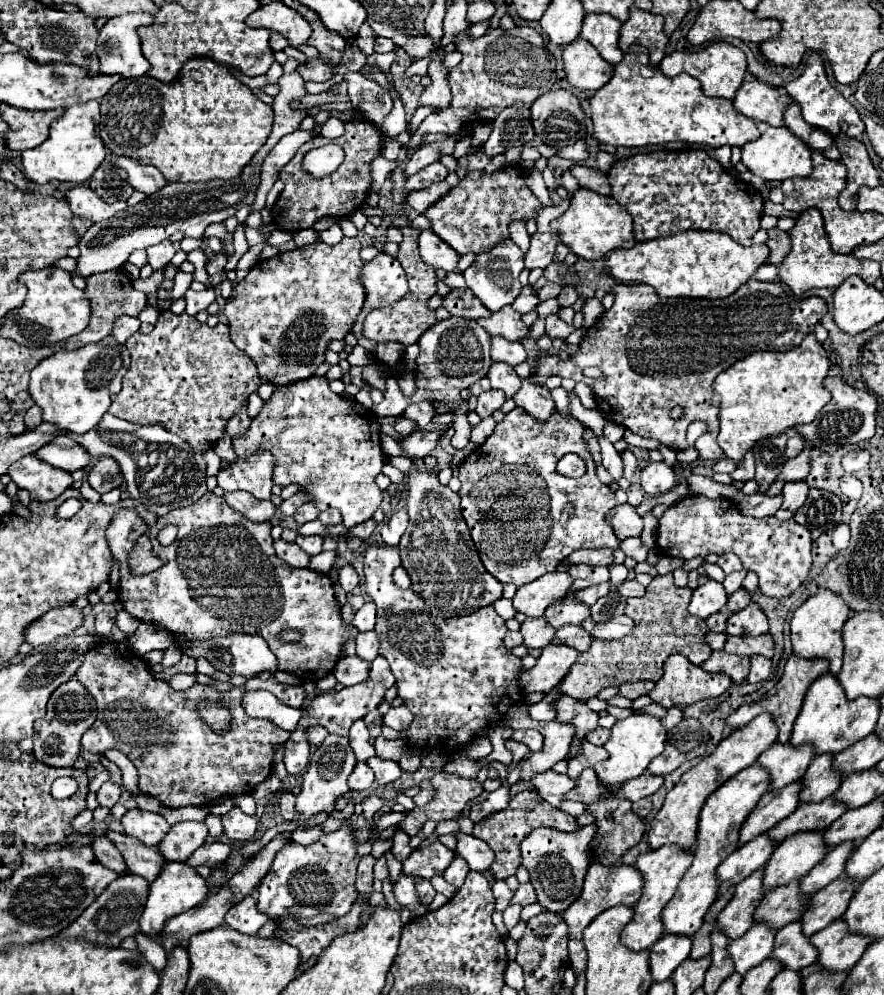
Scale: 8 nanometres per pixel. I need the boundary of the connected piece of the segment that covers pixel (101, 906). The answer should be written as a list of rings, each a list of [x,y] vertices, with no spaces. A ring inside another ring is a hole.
[[[133,873],[121,875],[105,889],[105,893],[101,893],[101,897],[97,897],[97,901],[93,901],[93,905],[89,905],[89,909],[81,913],[81,917],[77,917],[77,921],[73,921],[57,937],[83,937],[103,947],[119,947],[125,937],[131,937],[139,931],[139,917],[145,909],[147,895],[149,895],[149,881]]]

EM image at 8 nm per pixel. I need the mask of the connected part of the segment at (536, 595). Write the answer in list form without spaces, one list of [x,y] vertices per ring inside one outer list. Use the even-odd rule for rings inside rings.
[[[545,573],[541,579],[517,589],[513,605],[527,617],[541,617],[553,601],[561,601],[571,593],[573,577],[569,573]]]

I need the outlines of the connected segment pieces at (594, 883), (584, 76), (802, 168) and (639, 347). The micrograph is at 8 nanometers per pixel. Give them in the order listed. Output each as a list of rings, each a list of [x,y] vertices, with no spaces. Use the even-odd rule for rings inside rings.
[[[593,863],[585,875],[585,885],[583,885],[583,893],[581,897],[565,911],[565,923],[569,925],[569,959],[571,959],[571,965],[575,969],[575,973],[585,973],[585,967],[587,967],[587,953],[585,953],[585,945],[583,945],[583,929],[599,915],[603,913],[605,909],[613,907],[613,905],[635,905],[639,901],[639,897],[642,895],[643,889],[643,877],[640,871],[637,871],[635,867],[631,867],[631,885],[629,885],[629,891],[625,893],[623,889],[617,889],[617,885],[609,885],[609,873],[613,871],[613,867],[605,867],[605,865],[599,865],[599,863]]]
[[[581,37],[563,49],[563,63],[569,83],[577,89],[597,91],[613,75],[613,65],[605,63],[597,49]]]
[[[757,123],[761,137],[755,141],[749,141],[741,147],[743,151],[743,163],[745,167],[765,179],[765,181],[785,181],[789,177],[811,177],[811,149],[801,143],[799,137],[795,137],[787,127],[771,127],[765,123]]]
[[[747,281],[727,299],[721,301],[705,301],[705,299],[661,299],[655,295],[655,289],[649,285],[623,285],[617,283],[611,293],[615,295],[615,303],[609,311],[605,311],[593,327],[585,331],[581,337],[579,349],[575,355],[569,357],[567,365],[557,355],[541,353],[535,365],[535,371],[529,379],[535,381],[535,385],[545,385],[547,377],[559,375],[559,377],[571,377],[575,381],[583,381],[591,387],[593,397],[597,401],[597,409],[605,415],[607,421],[613,421],[625,429],[631,429],[633,433],[641,437],[651,437],[661,441],[663,445],[683,451],[689,447],[685,433],[689,423],[693,421],[705,421],[707,433],[703,433],[695,441],[695,449],[703,459],[721,459],[723,451],[717,445],[715,437],[719,431],[719,397],[713,389],[715,377],[729,369],[729,365],[737,363],[739,359],[757,353],[757,351],[789,351],[797,345],[801,345],[803,337],[813,333],[815,325],[823,319],[827,313],[827,305],[821,297],[807,297],[799,299],[791,293],[789,287],[783,283],[761,283],[761,281]],[[585,367],[599,367],[605,373],[603,381],[595,381],[589,377],[583,377]],[[673,407],[683,407],[685,415],[679,421],[673,421],[669,417],[669,411]]]

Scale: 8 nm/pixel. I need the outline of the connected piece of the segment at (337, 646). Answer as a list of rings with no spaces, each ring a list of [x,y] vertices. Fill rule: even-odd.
[[[205,493],[195,505],[185,509],[173,509],[167,515],[159,517],[157,523],[149,529],[153,551],[167,561],[157,571],[143,577],[131,575],[127,557],[133,545],[119,547],[119,545],[111,545],[109,541],[111,553],[119,561],[119,573],[121,573],[119,601],[123,603],[123,609],[139,621],[155,623],[157,627],[165,629],[167,633],[171,633],[181,641],[225,637],[231,633],[261,635],[269,643],[269,649],[273,651],[273,655],[277,657],[279,671],[293,673],[301,681],[317,681],[329,675],[341,657],[341,649],[347,637],[357,637],[359,631],[353,625],[349,627],[343,625],[339,603],[333,593],[333,583],[327,575],[311,569],[295,569],[275,555],[271,527],[273,525],[269,521],[257,523],[257,521],[245,519],[241,513],[231,509],[223,497]],[[169,523],[179,527],[179,537],[177,537],[177,545],[163,547],[157,541],[157,533]],[[281,629],[299,629],[303,633],[303,639],[299,643],[281,643],[277,639],[277,633]]]

